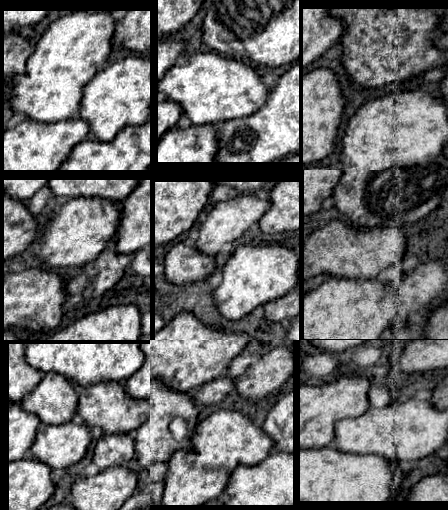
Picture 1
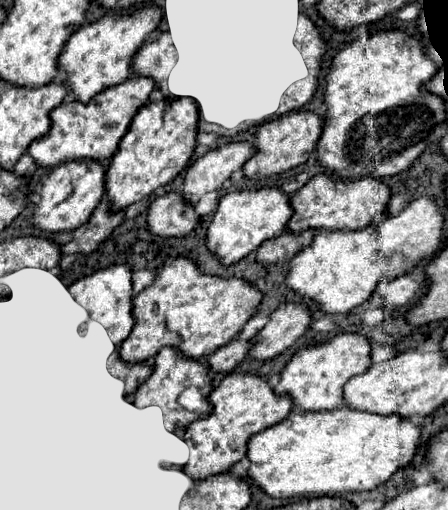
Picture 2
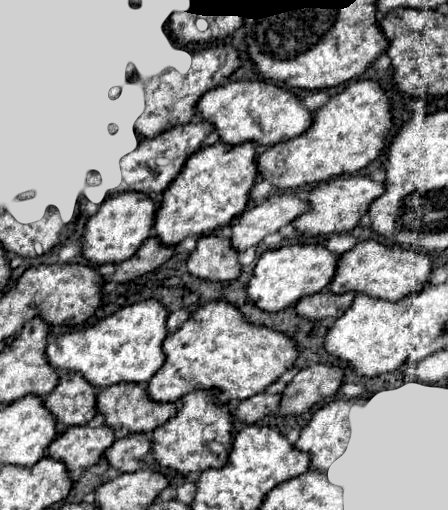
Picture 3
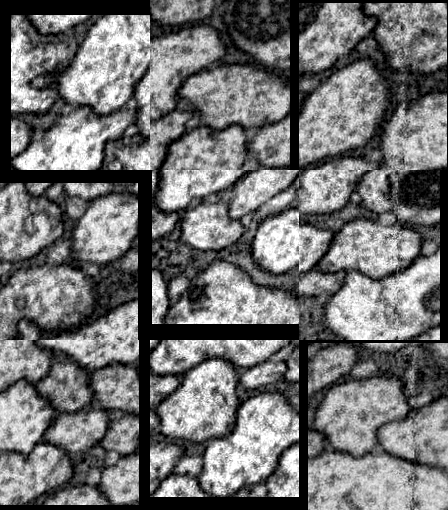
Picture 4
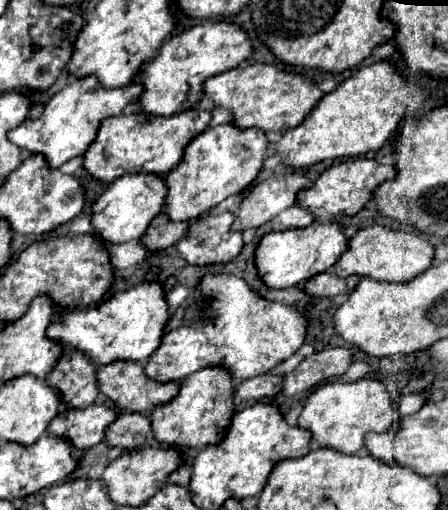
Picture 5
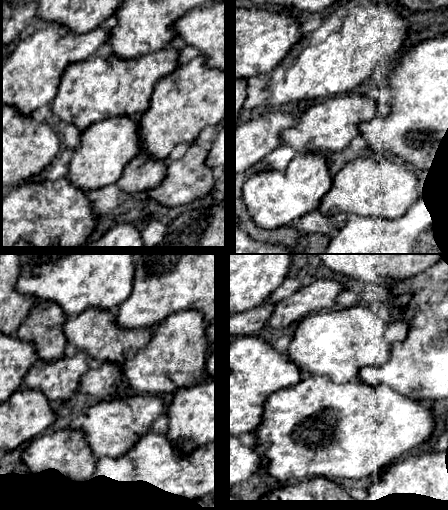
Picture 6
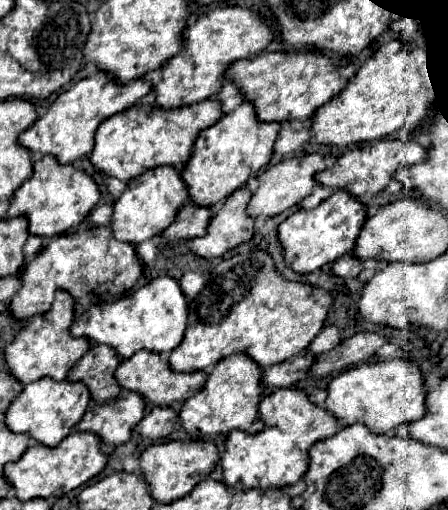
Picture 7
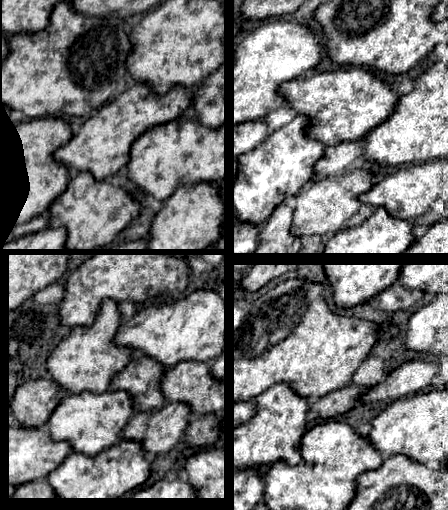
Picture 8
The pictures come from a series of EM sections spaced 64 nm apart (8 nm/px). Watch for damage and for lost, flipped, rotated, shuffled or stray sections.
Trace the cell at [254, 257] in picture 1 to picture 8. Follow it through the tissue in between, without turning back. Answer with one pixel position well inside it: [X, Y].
[358, 271]

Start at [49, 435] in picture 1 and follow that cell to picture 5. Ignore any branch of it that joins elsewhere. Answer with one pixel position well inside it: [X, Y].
[85, 428]

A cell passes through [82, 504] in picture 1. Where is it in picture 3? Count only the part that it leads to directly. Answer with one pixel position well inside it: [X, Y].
[127, 496]

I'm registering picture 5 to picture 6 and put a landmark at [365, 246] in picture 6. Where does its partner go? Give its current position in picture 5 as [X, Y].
[384, 306]

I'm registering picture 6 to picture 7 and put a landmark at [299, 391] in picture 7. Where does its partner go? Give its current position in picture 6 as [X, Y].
[269, 334]

